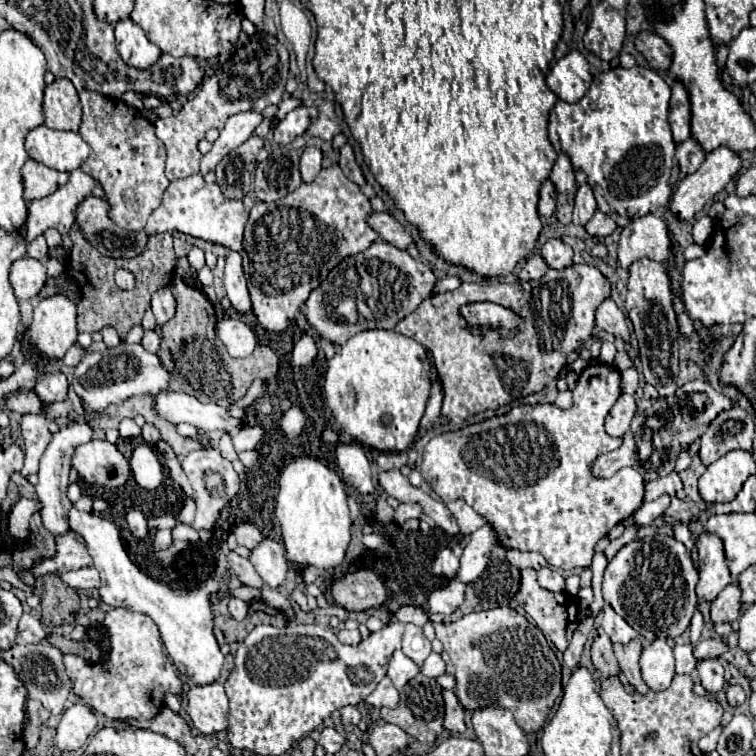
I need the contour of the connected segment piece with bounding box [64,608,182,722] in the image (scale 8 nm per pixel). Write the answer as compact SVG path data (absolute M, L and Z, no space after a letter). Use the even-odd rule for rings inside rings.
M126 608L110 610L104 624L110 634L110 652L102 662L88 664L82 656L64 654L66 674L74 682L72 690L90 708L108 718L152 720L164 708L166 694L174 694L178 698L182 694L182 680L164 652L158 626L149 616L130 612Z

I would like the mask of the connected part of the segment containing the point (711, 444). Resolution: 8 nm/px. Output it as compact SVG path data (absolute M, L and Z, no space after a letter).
M734 406L720 412L700 436L700 460L708 466L730 450L752 450L752 440L754 422L740 406Z

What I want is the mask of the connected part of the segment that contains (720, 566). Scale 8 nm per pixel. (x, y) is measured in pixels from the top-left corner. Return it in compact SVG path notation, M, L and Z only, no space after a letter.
M702 532L698 540L698 570L698 604L716 600L716 596L734 582L724 560L724 546L720 544L720 540L716 540L716 536L708 536L708 532Z

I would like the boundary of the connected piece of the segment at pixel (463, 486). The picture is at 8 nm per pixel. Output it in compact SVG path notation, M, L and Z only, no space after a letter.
M588 366L578 378L570 410L560 410L556 404L526 404L512 408L508 414L434 436L422 454L422 478L444 504L462 498L480 516L488 518L504 548L540 552L550 566L562 570L588 568L596 542L604 538L612 526L632 516L644 498L644 480L634 468L622 468L612 478L594 478L590 472L592 462L600 454L616 450L622 444L620 438L608 436L604 430L604 418L620 392L620 372L614 366Z

